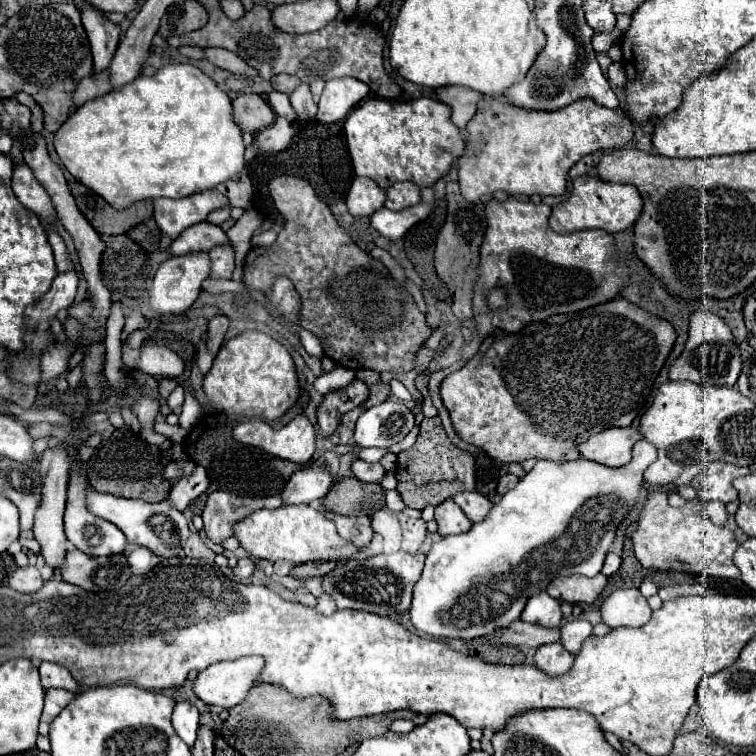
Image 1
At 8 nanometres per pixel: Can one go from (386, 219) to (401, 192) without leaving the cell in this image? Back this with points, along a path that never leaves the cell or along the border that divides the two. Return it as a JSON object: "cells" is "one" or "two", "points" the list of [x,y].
{"cells":"two","points":[[384,207],[388,208],[389,210],[401,211],[405,208],[409,208],[409,206],[416,206],[417,204],[421,203]]}

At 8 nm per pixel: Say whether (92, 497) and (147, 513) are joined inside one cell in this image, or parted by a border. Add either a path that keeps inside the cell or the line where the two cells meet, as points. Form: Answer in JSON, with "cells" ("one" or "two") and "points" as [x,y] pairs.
{"cells":"one","points":[[120,509]]}

